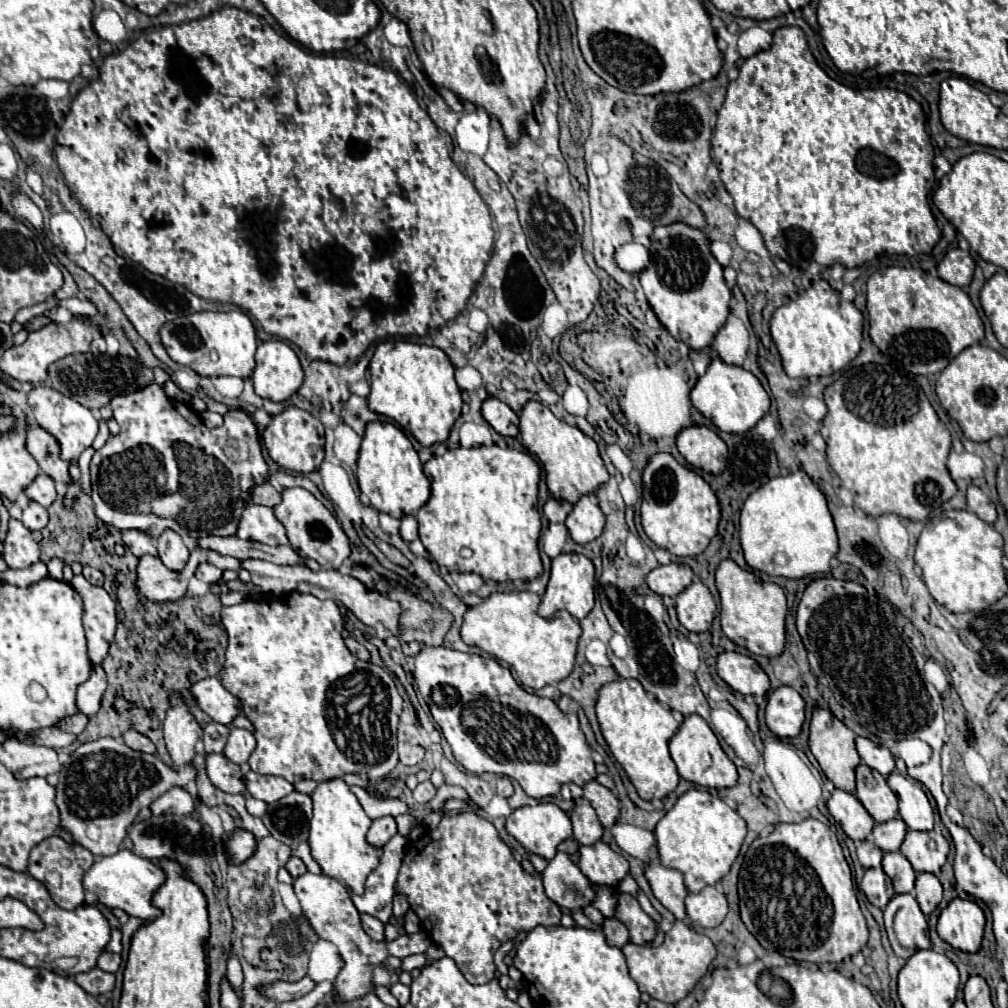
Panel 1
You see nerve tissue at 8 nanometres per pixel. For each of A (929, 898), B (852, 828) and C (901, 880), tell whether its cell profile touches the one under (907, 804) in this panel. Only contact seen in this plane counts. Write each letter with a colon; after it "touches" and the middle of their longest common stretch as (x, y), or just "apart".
A: apart
B: apart
C: apart

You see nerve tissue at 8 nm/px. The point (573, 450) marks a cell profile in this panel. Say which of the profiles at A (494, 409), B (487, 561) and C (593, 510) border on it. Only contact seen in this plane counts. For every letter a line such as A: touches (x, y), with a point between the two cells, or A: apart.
A: touches (518, 426)
B: touches (534, 456)
C: touches (582, 497)

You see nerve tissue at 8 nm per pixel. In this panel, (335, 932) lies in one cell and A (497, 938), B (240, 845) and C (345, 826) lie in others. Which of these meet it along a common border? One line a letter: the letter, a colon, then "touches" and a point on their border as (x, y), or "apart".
A: touches (428, 936)
B: apart
C: touches (337, 881)

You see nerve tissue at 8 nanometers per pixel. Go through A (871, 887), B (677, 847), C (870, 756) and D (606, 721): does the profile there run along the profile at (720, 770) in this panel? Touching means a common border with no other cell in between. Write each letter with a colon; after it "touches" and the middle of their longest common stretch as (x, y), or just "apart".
A: apart
B: touches (702, 787)
C: apart
D: touches (669, 752)

